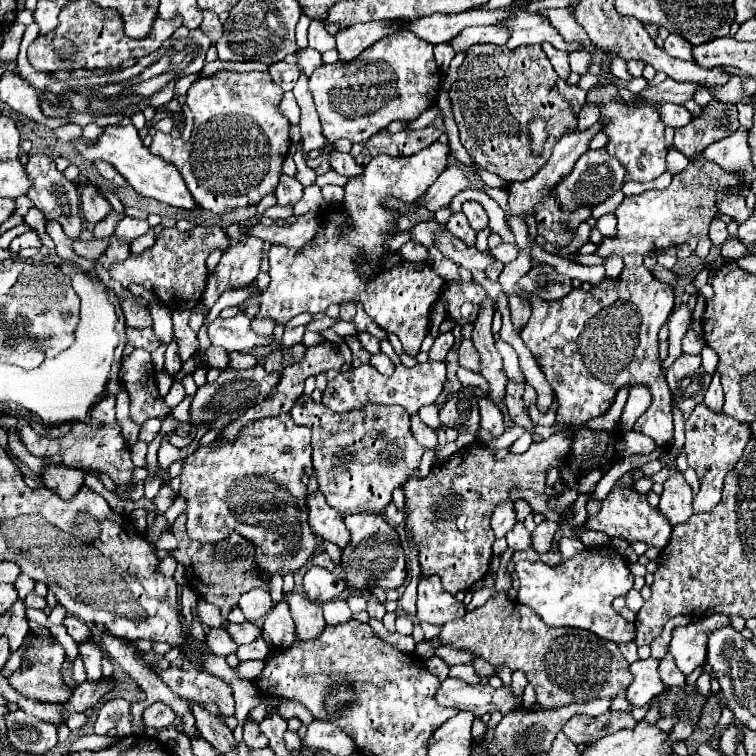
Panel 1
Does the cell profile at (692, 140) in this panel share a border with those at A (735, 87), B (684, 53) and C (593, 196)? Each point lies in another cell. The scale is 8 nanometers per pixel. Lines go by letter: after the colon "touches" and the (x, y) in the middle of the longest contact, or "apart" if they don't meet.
A: touches (724, 102)
B: apart
C: apart

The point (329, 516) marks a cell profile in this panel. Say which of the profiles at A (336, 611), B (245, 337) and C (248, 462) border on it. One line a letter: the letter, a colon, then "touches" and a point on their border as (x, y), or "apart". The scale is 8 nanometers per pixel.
A: apart
B: apart
C: touches (306, 513)

